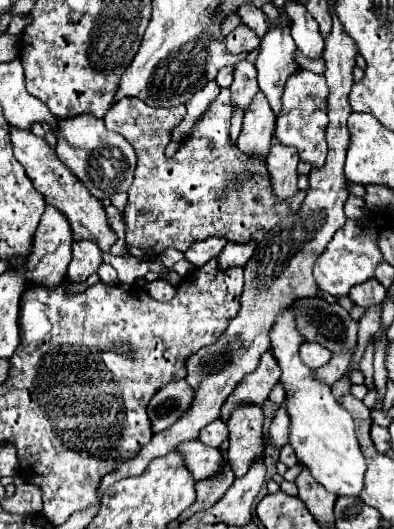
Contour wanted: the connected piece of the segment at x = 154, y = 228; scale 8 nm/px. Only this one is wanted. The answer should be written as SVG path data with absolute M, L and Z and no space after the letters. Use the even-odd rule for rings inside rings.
M220 90L218 98L210 104L210 108L204 112L204 116L196 122L192 134L182 140L178 152L168 160L164 156L164 148L170 142L170 130L184 118L186 108L150 108L148 104L136 100L136 98L124 98L120 104L114 104L108 114L104 116L106 128L122 134L132 148L136 150L138 164L134 172L134 182L128 188L128 204L122 212L124 224L126 224L126 248L130 256L136 256L138 260L152 262L156 260L166 248L176 248L180 252L186 252L192 242L206 240L210 236L228 238L232 242L250 242L250 240L262 240L264 234L282 222L288 212L296 212L306 196L306 192L298 192L292 196L290 206L288 200L278 200L270 190L270 174L266 170L266 160L258 154L244 154L236 146L232 146L230 140L230 90Z

